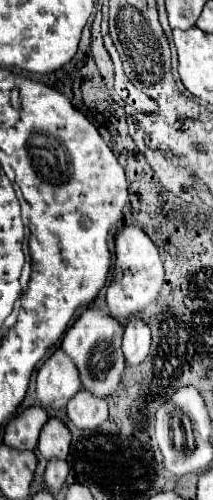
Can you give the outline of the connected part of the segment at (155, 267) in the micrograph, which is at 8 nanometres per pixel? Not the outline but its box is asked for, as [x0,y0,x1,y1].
[106,225,164,323]

